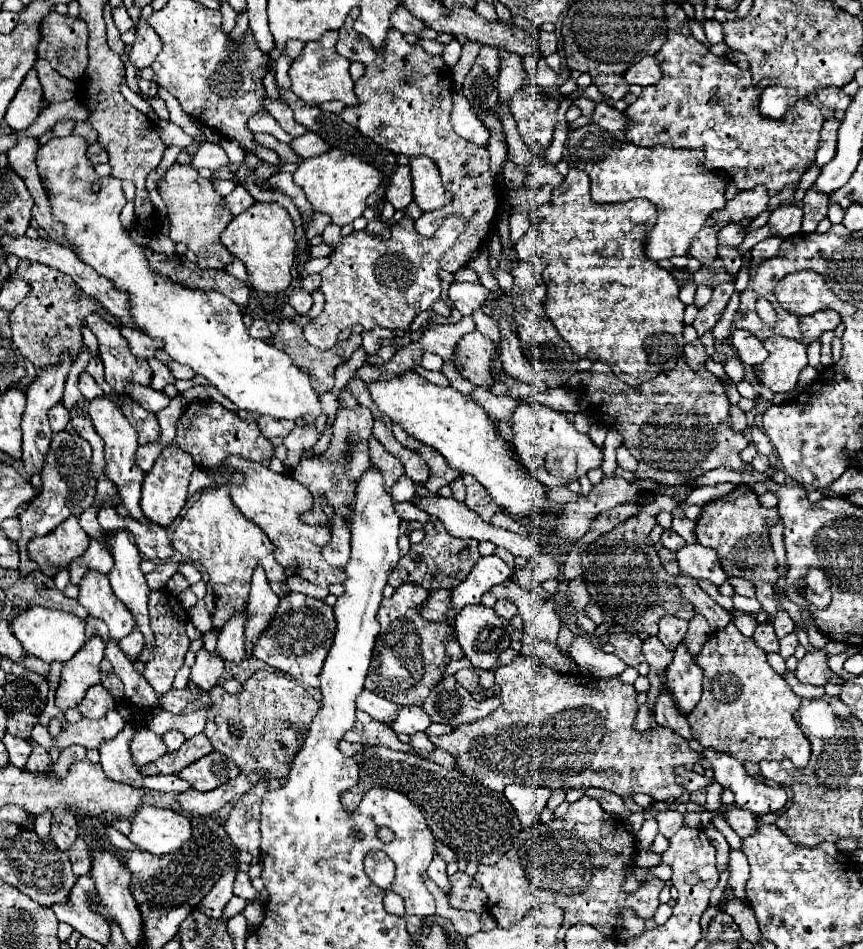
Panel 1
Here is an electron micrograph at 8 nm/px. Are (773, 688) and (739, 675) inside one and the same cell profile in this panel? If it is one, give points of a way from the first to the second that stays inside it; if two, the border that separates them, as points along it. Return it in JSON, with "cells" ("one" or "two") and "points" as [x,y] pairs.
{"cells":"one","points":[[769,689]]}

